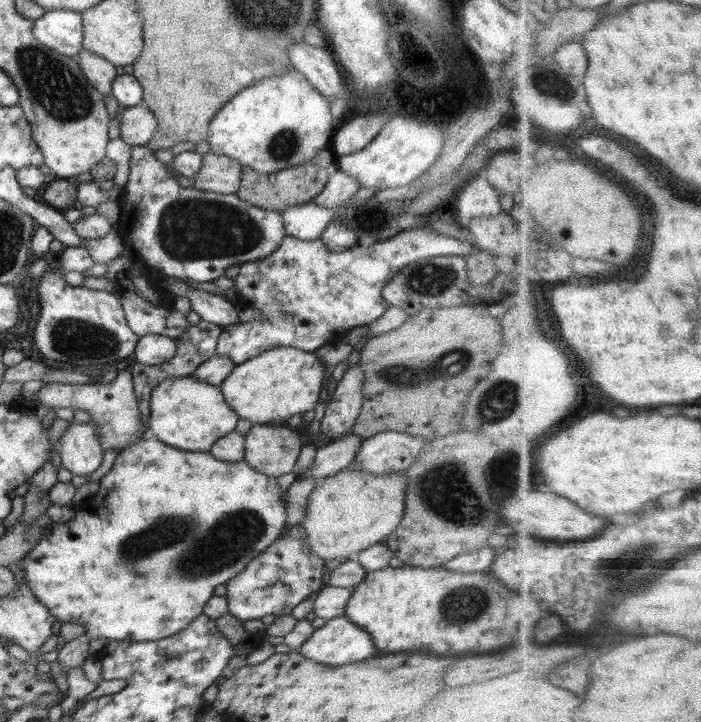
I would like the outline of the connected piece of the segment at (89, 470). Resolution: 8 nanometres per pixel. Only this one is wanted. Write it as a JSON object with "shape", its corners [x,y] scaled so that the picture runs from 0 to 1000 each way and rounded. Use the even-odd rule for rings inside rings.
{"shape":[[[103,583],[86,614],[86,640],[103,658],[133,657],[146,643],[150,625],[140,607],[136,607],[131,586],[106,587]]]}

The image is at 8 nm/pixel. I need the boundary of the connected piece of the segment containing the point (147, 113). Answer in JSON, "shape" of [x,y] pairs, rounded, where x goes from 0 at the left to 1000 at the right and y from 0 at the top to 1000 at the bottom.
{"shape":[[[205,144],[178,148],[168,158],[171,165],[170,190],[193,202],[207,202],[224,183],[225,165]]]}

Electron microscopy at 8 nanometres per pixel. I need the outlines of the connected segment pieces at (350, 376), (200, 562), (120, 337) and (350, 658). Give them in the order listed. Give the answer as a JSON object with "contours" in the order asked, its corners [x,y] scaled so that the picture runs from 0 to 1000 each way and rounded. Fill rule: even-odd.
{"contours":[[[[514,503],[505,504],[494,512],[489,518],[488,525],[482,529],[476,547],[468,562],[465,562],[465,571],[462,571],[462,579],[456,582],[456,601],[464,601],[471,607],[476,607],[478,611],[485,605],[494,604],[501,598],[502,591],[509,584],[515,566],[518,565],[518,529],[519,529],[519,514],[514,508]]],[[[211,602],[170,626],[163,637],[160,650],[140,668],[140,679],[128,691],[114,698],[118,712],[108,712],[106,719],[94,724],[76,724],[74,740],[60,745],[51,758],[29,776],[34,805],[46,817],[54,832],[80,855],[80,860],[110,861],[121,868],[121,877],[131,884],[153,884],[154,886],[221,888],[254,878],[262,873],[285,849],[294,835],[307,824],[305,814],[312,809],[322,809],[337,795],[348,789],[351,781],[387,756],[402,740],[408,730],[408,695],[402,676],[395,662],[381,659],[359,650],[359,645],[345,636],[340,640],[320,640],[298,629],[298,626],[267,626],[254,623],[227,612]]],[[[77,375],[57,385],[54,410],[57,439],[49,452],[49,476],[66,496],[100,504],[157,504],[193,486],[198,465],[183,452],[168,407],[106,398]]],[[[494,852],[471,857],[449,871],[428,898],[434,910],[471,922],[519,917],[531,903],[534,888],[528,877],[508,867]]]]}

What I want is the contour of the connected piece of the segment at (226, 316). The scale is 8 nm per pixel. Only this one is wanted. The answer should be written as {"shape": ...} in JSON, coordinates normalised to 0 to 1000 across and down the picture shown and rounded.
{"shape":[[[271,395],[265,407],[272,429],[277,429],[287,443],[310,449],[317,454],[340,449],[340,432],[322,410],[308,409],[294,402],[278,400]]]}

